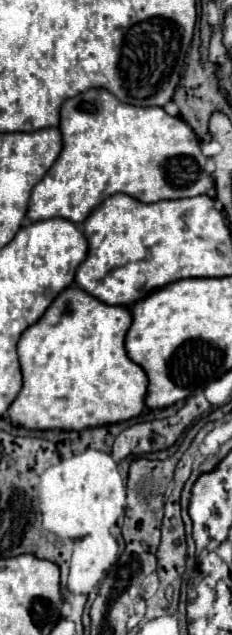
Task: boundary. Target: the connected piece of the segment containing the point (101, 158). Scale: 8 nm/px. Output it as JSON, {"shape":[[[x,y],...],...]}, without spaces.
{"shape":[[[90,89],[66,99],[60,111],[62,153],[44,179],[32,189],[26,217],[30,221],[44,221],[62,217],[72,223],[82,223],[92,209],[114,193],[130,195],[142,203],[156,203],[162,199],[182,199],[204,195],[214,181],[206,171],[206,157],[198,147],[198,137],[180,117],[168,115],[162,107],[136,107],[118,101],[106,89]]]}

